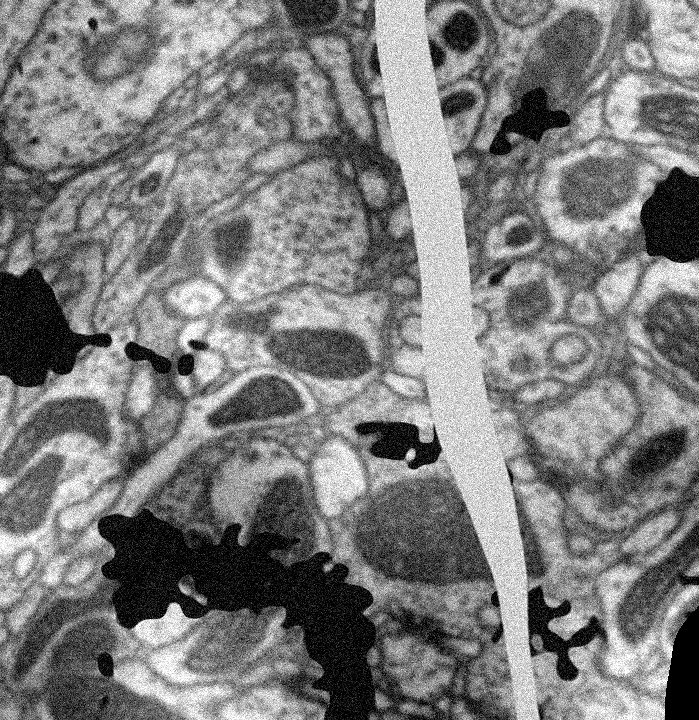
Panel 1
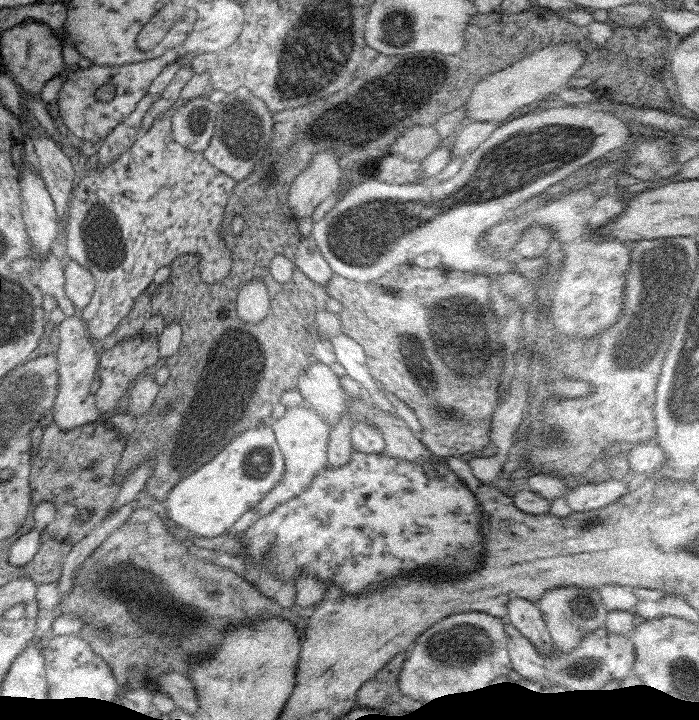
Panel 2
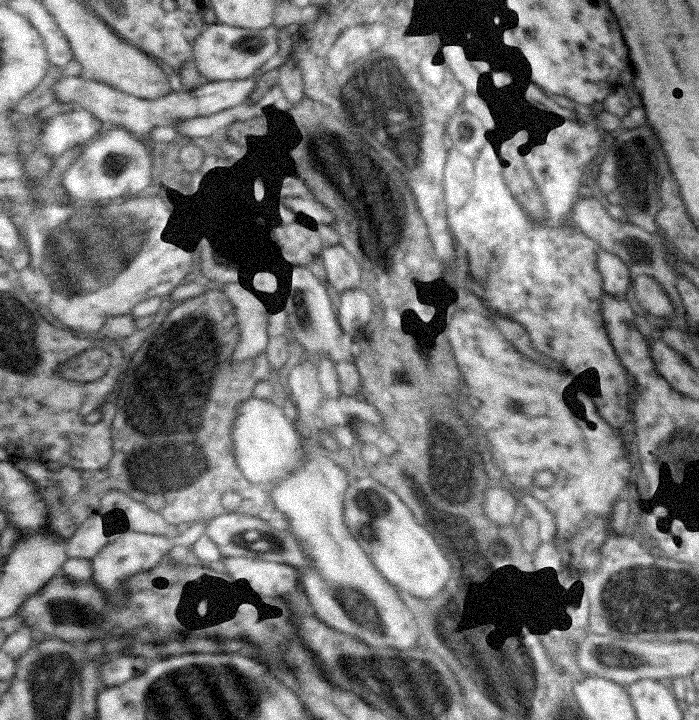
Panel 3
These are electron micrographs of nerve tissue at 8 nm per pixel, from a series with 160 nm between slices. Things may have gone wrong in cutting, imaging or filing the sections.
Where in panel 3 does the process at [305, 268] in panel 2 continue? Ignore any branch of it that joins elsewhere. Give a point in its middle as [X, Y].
[346, 590]

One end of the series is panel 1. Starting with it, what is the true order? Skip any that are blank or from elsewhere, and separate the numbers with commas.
1, 3, 2

